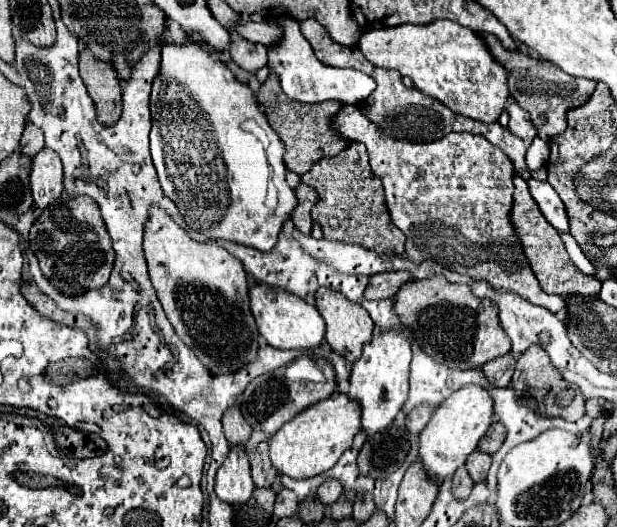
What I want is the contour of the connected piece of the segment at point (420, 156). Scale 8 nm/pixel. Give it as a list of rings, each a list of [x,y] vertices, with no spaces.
[[[341,106],[331,118],[331,130],[347,142],[361,142],[367,146],[369,164],[385,188],[385,200],[393,224],[407,236],[405,254],[413,264],[433,260],[451,272],[467,274],[473,280],[485,280],[495,290],[517,292],[531,304],[549,308],[551,312],[567,310],[567,300],[561,296],[545,294],[529,268],[529,262],[521,250],[521,244],[513,232],[509,220],[509,208],[513,202],[513,164],[499,148],[486,138],[467,132],[451,133],[437,142],[411,144],[397,142],[383,136],[375,124],[371,124],[357,106]]]

